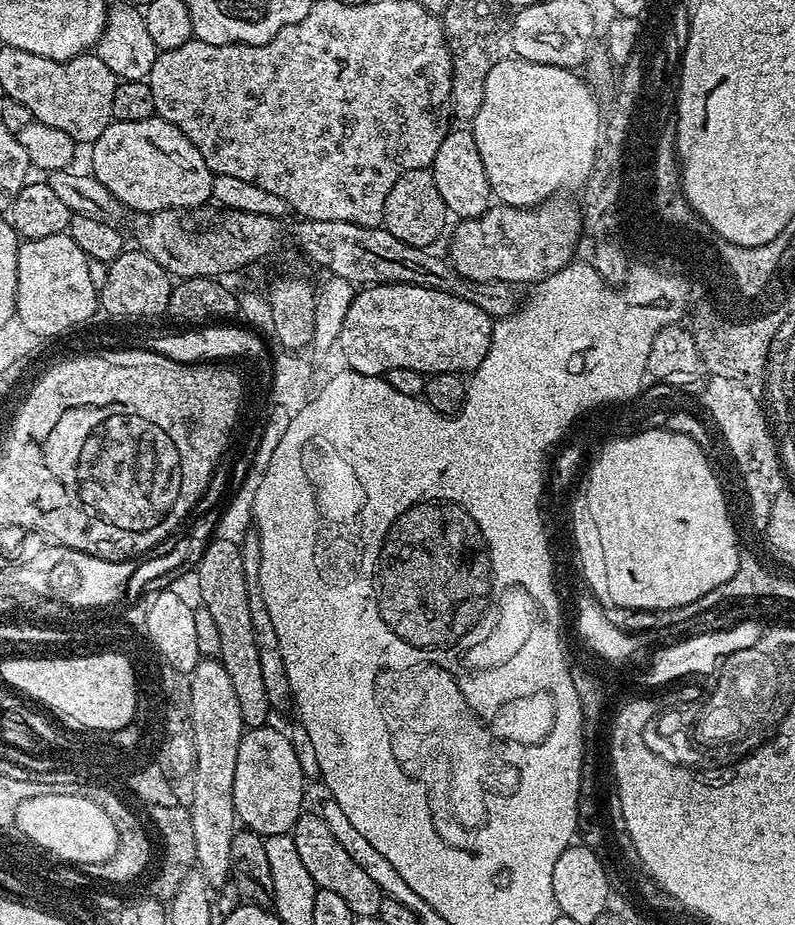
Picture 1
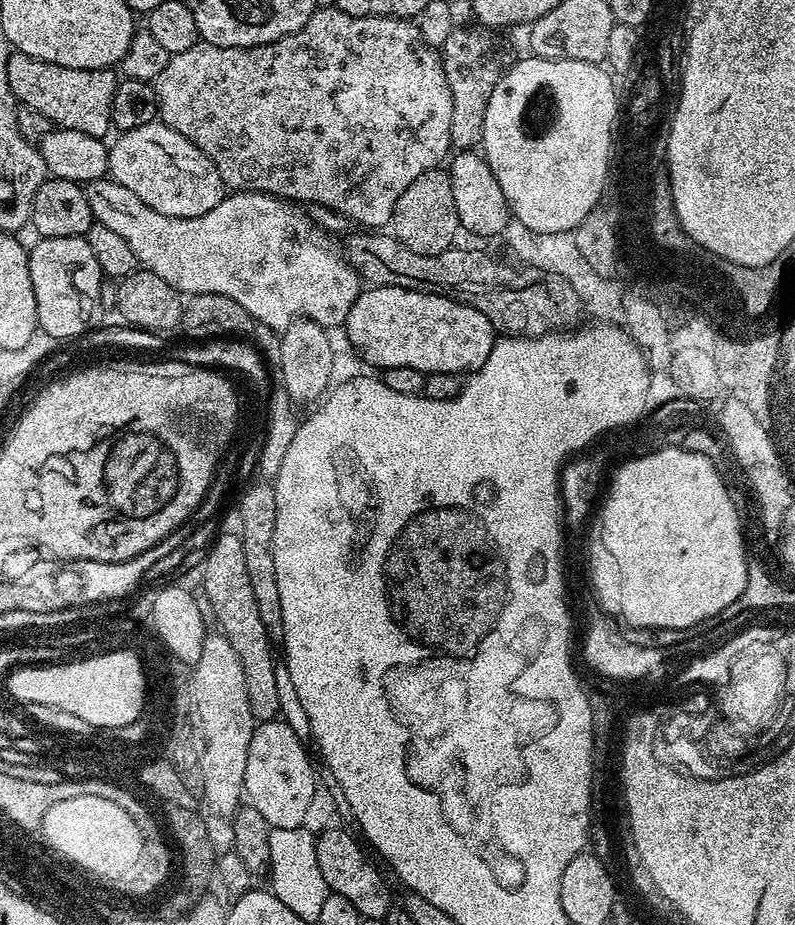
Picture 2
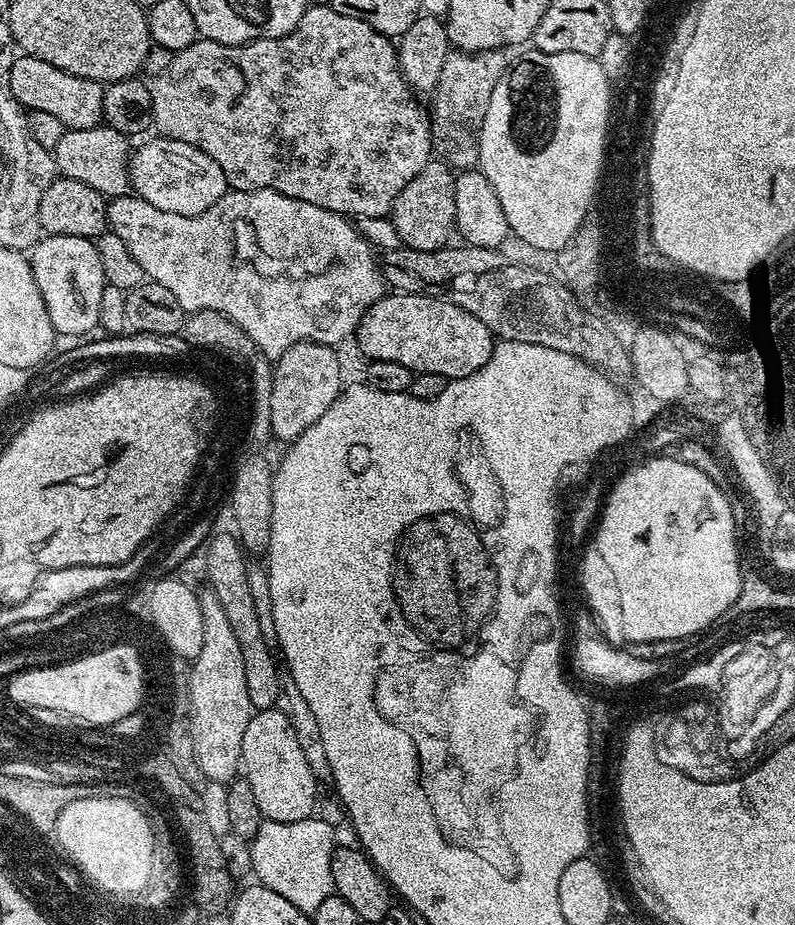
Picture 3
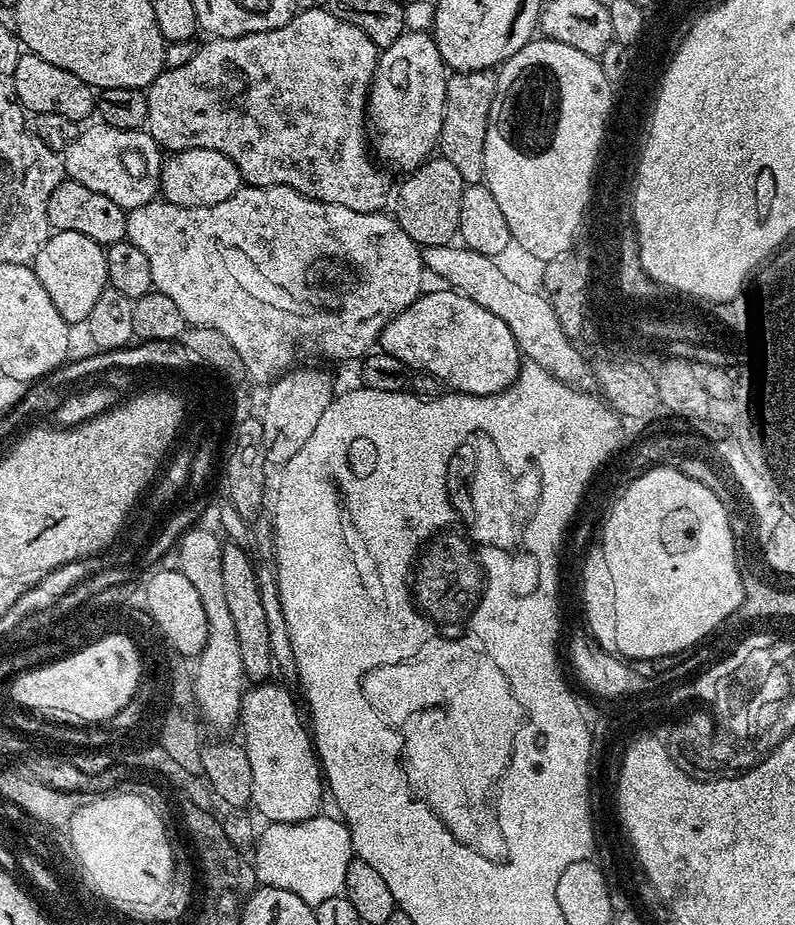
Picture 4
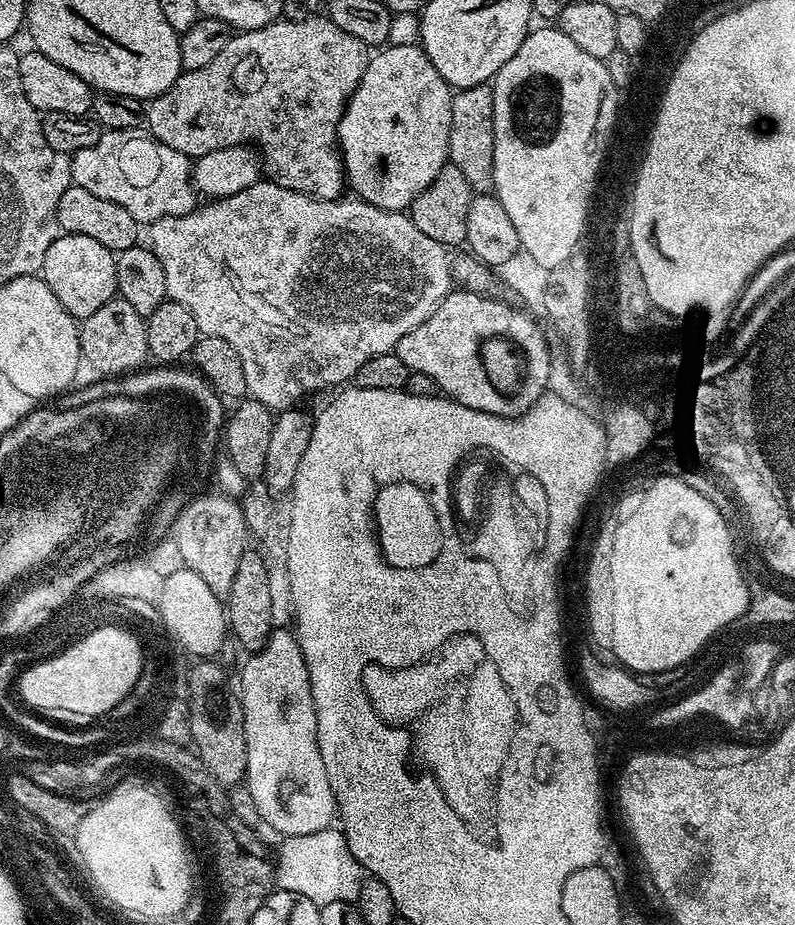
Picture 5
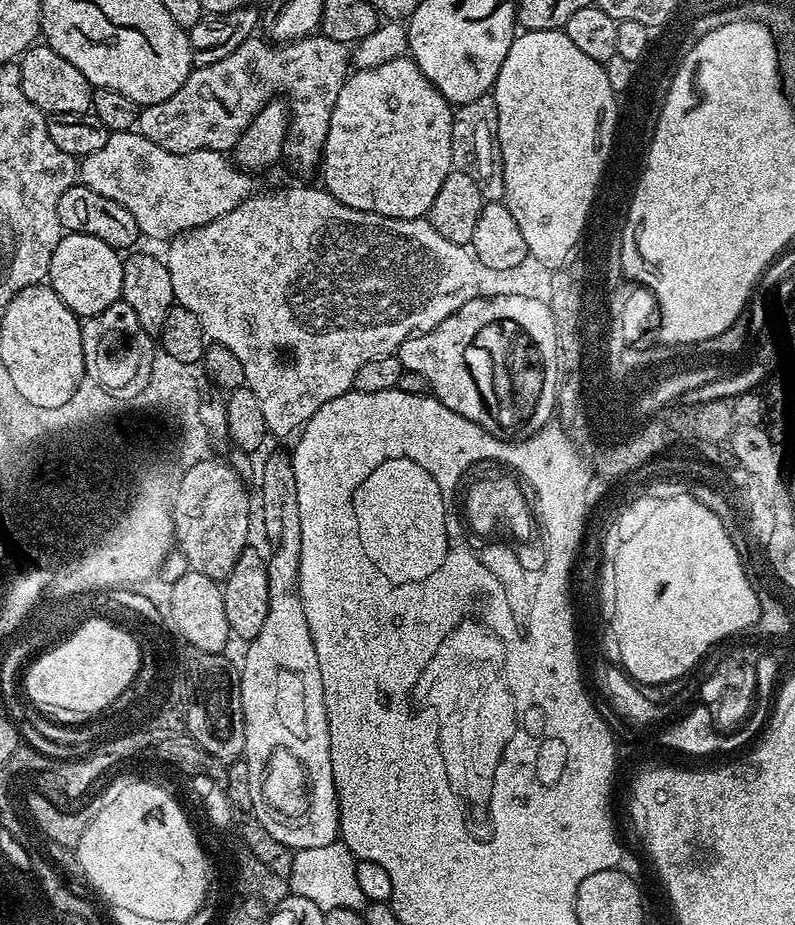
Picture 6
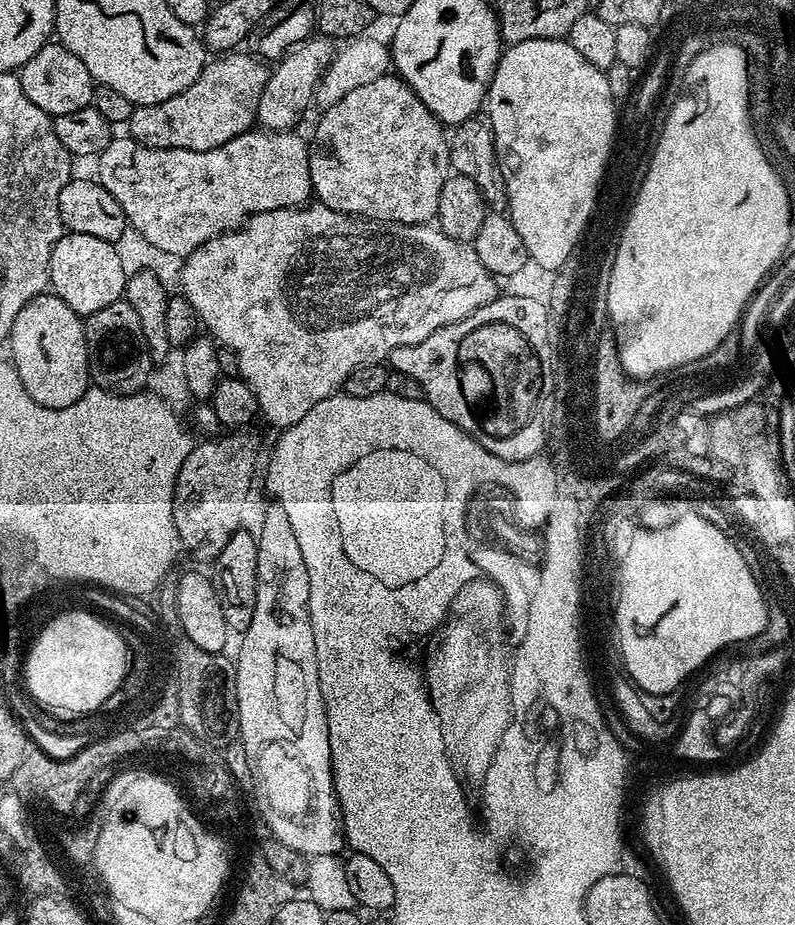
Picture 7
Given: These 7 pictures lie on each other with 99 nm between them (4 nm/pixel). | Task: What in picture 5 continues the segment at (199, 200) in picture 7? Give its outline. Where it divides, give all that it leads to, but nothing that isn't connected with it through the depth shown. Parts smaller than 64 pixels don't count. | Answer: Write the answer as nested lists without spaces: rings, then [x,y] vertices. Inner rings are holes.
[[[147,130],[101,131],[92,146],[78,150],[70,159],[75,187],[90,190],[90,194],[98,194],[106,202],[118,202],[141,225],[151,225],[158,218],[190,214],[198,207],[198,193],[192,187],[193,161],[178,150],[159,144]]]

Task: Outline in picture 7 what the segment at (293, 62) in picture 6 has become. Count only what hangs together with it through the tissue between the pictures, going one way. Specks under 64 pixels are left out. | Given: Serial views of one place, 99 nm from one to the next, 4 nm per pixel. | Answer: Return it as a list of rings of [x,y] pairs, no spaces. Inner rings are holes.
[[[236,50],[231,54],[221,55],[213,62],[205,63],[202,74],[182,94],[174,94],[174,98],[166,98],[166,102],[158,102],[150,106],[133,107],[132,116],[127,122],[126,132],[139,144],[147,148],[181,148],[182,150],[214,150],[230,138],[238,138],[238,134],[249,131],[256,124],[256,111],[262,98],[264,84],[268,81],[269,65],[259,55],[247,56],[244,50]]]

